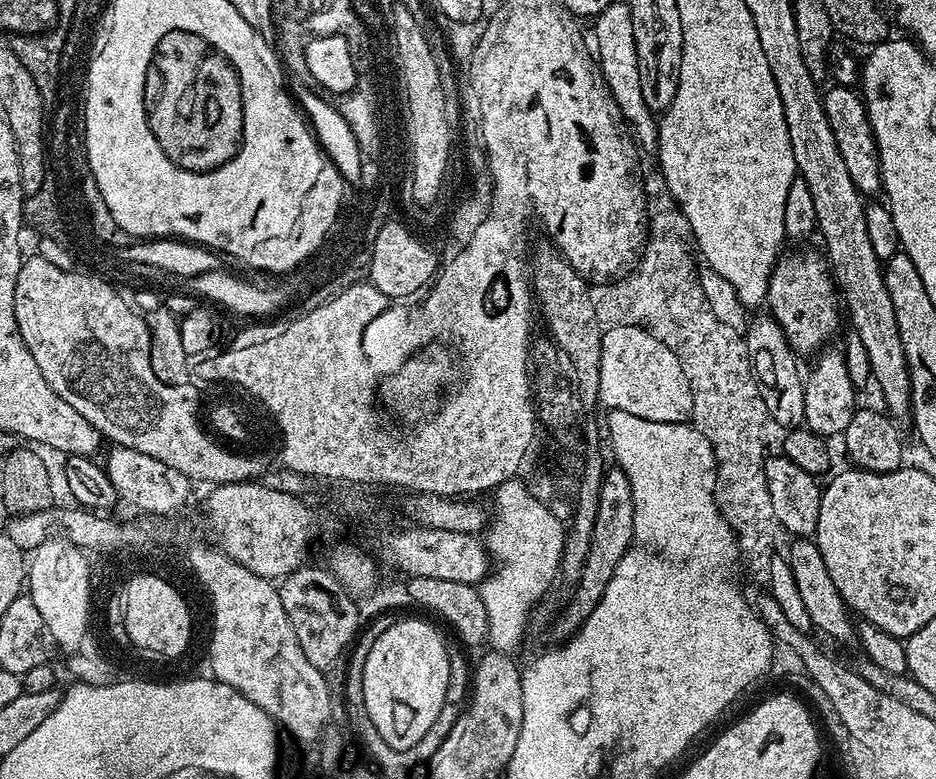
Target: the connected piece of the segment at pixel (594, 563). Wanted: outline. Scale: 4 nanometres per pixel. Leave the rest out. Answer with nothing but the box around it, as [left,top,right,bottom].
[552,466,634,642]

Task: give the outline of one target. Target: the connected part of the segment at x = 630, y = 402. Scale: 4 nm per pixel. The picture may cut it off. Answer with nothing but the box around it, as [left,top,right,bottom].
[598,328,692,423]

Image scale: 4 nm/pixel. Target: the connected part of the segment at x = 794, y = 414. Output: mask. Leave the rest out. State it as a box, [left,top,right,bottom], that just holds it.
[746,315,804,426]

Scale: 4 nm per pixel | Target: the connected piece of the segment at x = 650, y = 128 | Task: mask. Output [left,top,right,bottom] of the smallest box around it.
[594,2,658,153]

